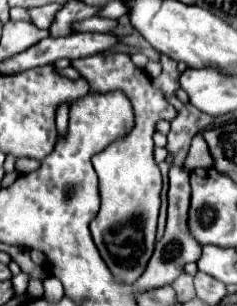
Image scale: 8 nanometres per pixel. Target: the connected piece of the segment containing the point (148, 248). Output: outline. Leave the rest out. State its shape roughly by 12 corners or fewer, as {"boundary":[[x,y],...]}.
{"boundary":[[127,54],[71,66],[91,94],[127,94],[135,126],[91,158],[91,234],[133,284],[155,244],[159,120],[177,110]]}

